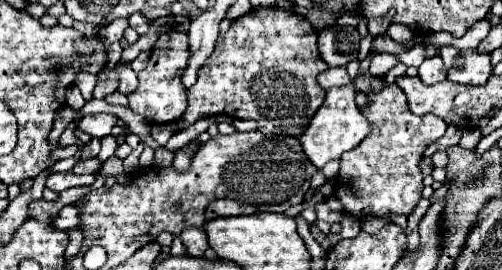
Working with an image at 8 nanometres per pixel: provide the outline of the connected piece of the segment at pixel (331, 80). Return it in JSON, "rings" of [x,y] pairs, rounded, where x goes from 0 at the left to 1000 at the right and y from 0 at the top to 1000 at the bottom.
{"rings":[[[659,248],[651,263],[643,263],[635,278],[635,315],[643,330],[659,330],[659,322],[679,322],[695,307],[695,270],[691,248]]]}

